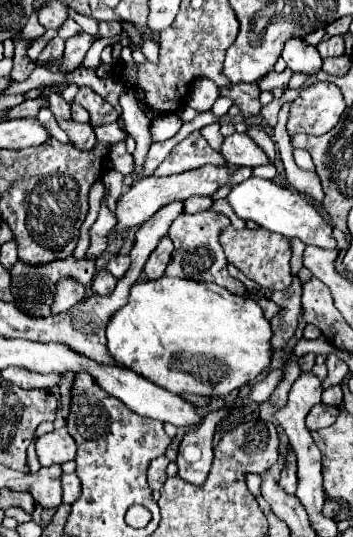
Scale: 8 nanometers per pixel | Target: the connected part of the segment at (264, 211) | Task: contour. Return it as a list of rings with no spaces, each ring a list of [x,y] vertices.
[[[251,176],[249,180],[239,182],[231,188],[231,192],[227,194],[227,202],[231,204],[231,208],[235,210],[235,214],[241,220],[253,220],[259,226],[263,226],[271,232],[277,232],[281,236],[301,238],[305,244],[313,244],[313,246],[329,248],[329,250],[337,248],[337,242],[331,234],[331,226],[317,212],[317,208],[301,194],[291,192],[287,188],[281,188],[273,180],[263,180],[263,178]]]

